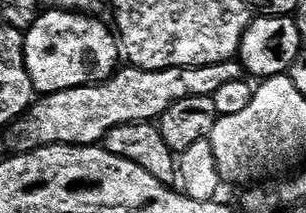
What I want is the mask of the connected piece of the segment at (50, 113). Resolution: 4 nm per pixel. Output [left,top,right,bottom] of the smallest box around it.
[19,59,245,152]

